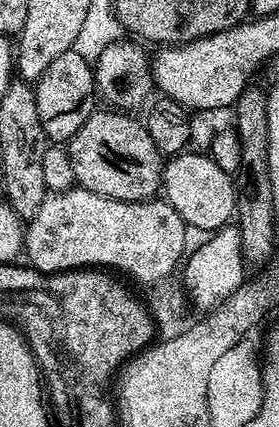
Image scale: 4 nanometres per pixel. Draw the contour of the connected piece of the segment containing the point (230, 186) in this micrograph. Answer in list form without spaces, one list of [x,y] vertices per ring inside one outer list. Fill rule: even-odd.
[[[185,152],[171,157],[162,171],[162,194],[191,229],[215,232],[227,225],[236,210],[235,181],[205,153]]]

